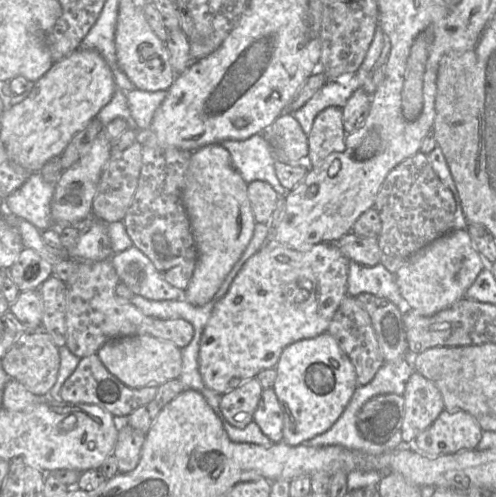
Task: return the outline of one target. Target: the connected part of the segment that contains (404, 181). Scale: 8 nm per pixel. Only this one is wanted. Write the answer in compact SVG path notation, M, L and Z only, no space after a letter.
M421 152L392 169L380 187L373 208L381 220L378 236L380 264L393 275L413 254L454 229L456 202Z

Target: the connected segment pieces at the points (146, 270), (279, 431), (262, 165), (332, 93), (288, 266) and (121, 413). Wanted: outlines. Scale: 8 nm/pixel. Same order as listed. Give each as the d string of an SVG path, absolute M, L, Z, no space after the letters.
M137 247L112 254L113 265L119 283L124 284L133 295L148 300L182 300L185 291L173 287L157 271L151 260Z
M273 388L263 390L253 420L273 443L282 442L284 414Z
M258 133L246 140L224 140L221 144L229 151L233 167L247 184L254 180L265 181L279 197L286 196L289 190L281 185L276 176L276 158L265 134Z
M354 73L343 79L328 80L301 108L291 112L305 134L310 134L313 122L320 112L331 106L343 108L353 92L363 87L364 78L365 76Z
M269 238L264 246L245 262L226 295L215 304L201 336L199 372L204 385L220 395L256 378L263 370L275 368L287 346L327 333L335 312L342 300L348 296L350 260L342 254L335 243L320 243L305 251L274 243Z
M92 354L80 358L75 371L62 385L60 398L65 403L84 403L100 406L114 417L128 417L136 409L151 402L157 393L158 387L151 385L141 388L130 388L105 368L97 354Z

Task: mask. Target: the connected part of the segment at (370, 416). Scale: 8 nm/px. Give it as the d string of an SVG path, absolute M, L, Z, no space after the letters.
M386 394L371 398L360 408L356 425L364 439L384 444L401 429L403 418L403 396Z

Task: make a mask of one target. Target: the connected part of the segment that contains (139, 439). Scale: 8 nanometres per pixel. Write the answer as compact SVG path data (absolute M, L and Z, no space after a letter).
M128 424L119 430L112 453L117 459L119 473L128 473L137 467L145 439L146 434Z

